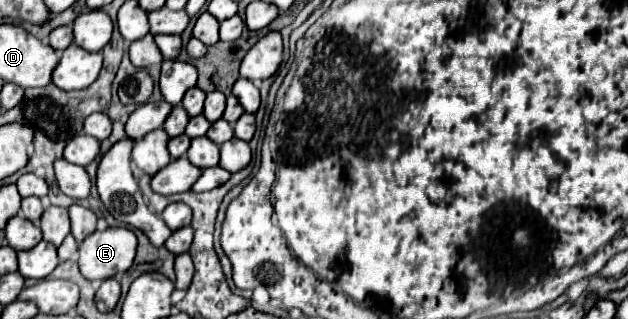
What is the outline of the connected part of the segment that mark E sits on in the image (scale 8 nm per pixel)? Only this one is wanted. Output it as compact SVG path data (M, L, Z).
M128 228L96 230L80 244L80 272L86 280L106 280L124 274L136 256L136 234Z

